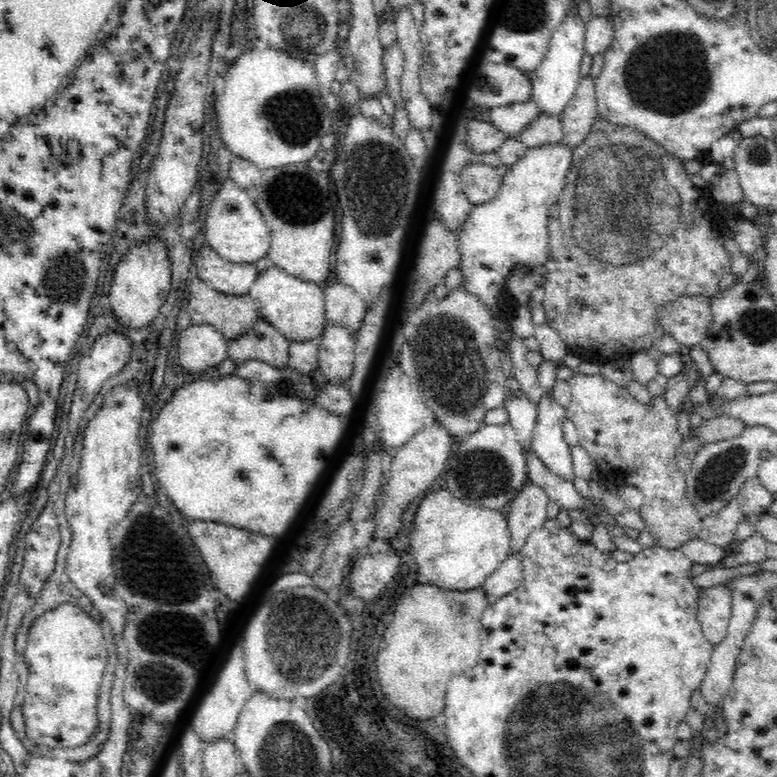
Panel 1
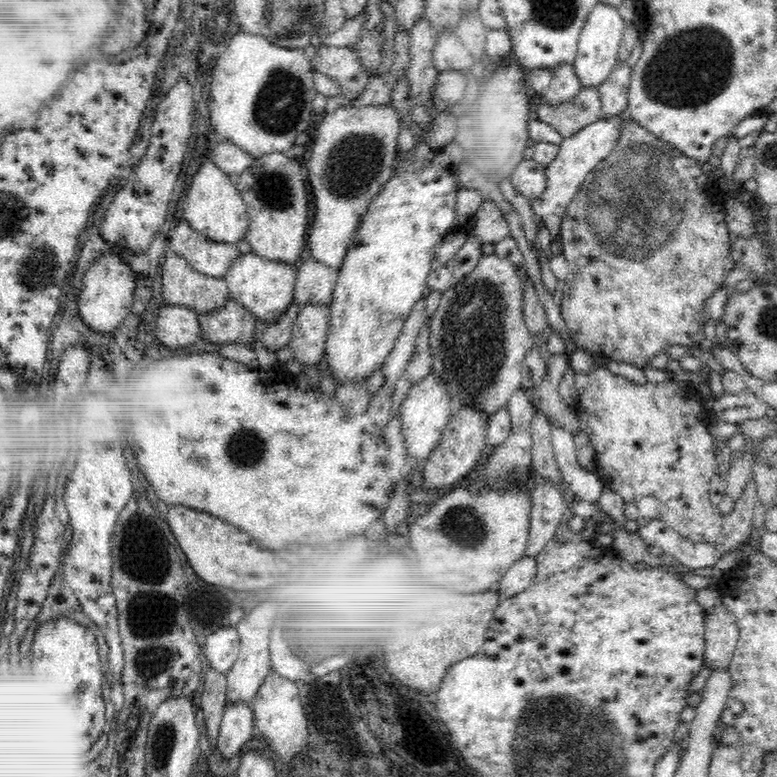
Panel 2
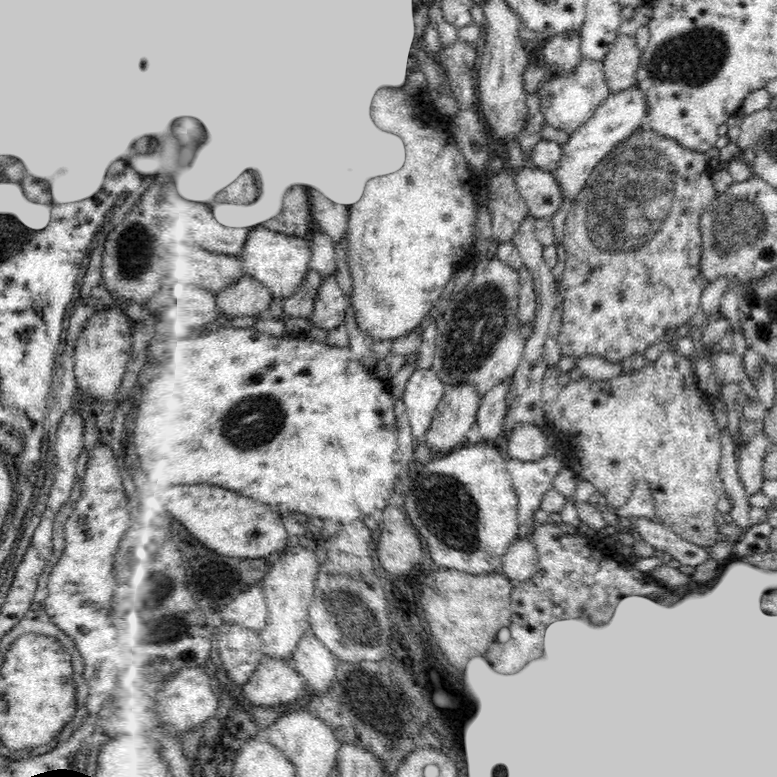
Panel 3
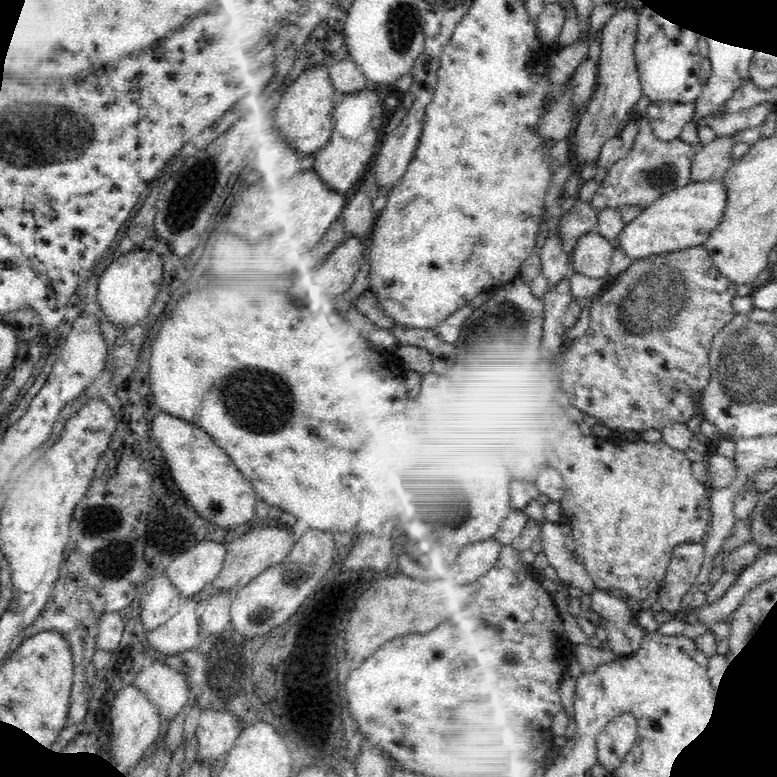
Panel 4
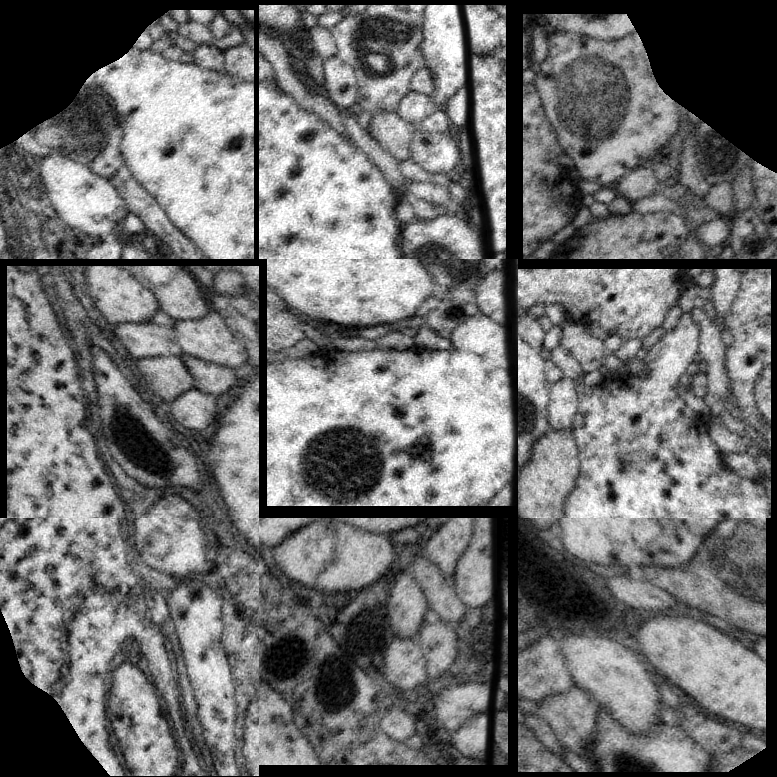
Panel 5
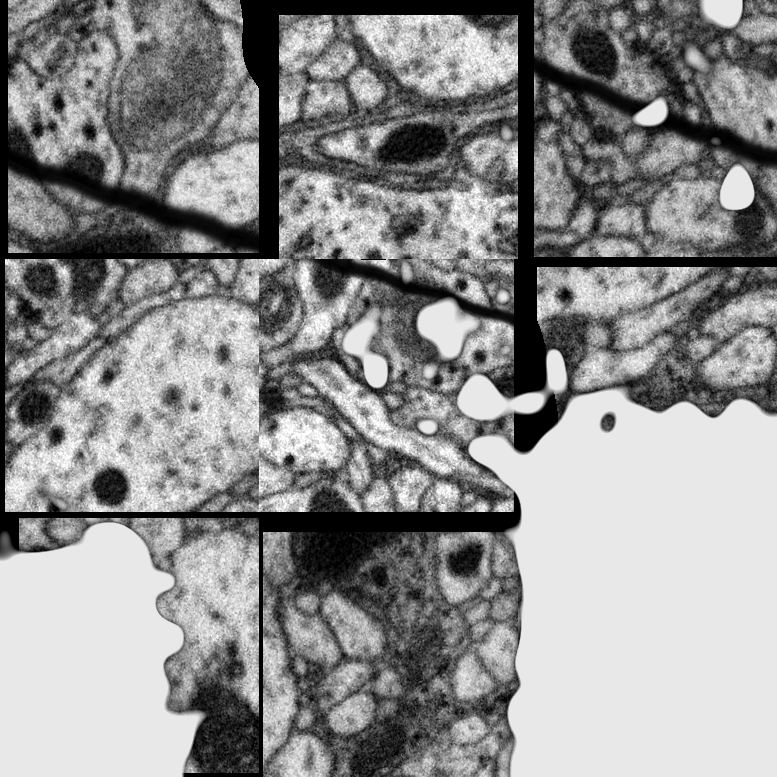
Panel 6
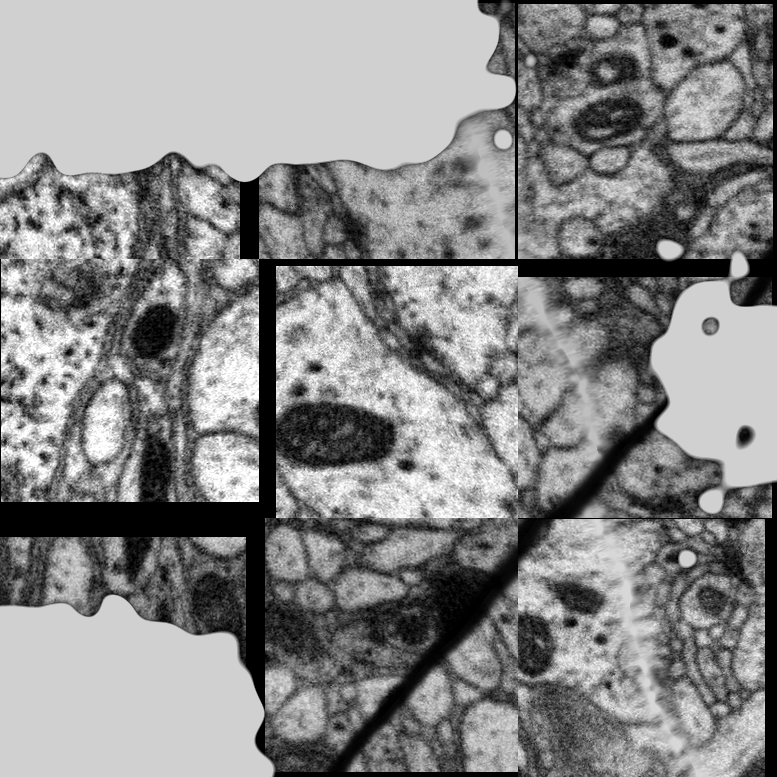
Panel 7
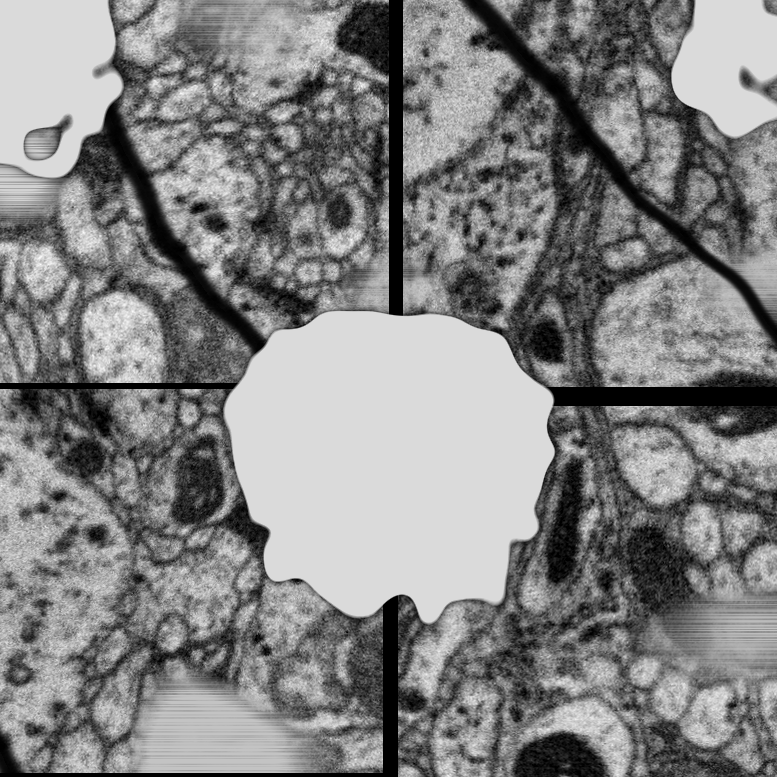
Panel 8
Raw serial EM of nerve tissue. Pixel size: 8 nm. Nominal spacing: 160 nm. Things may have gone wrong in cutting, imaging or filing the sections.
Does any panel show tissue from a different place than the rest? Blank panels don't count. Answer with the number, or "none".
none

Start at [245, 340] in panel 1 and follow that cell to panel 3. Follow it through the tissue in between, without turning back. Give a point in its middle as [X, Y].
[246, 297]

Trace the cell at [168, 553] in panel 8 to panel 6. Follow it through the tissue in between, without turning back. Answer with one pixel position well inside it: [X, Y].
[151, 276]

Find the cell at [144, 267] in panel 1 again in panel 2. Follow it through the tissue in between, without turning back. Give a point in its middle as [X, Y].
[108, 290]

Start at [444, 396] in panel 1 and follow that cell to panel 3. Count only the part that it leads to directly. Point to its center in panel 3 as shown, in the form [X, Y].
[476, 338]

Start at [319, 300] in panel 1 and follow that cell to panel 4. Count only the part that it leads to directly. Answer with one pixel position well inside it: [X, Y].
[308, 213]

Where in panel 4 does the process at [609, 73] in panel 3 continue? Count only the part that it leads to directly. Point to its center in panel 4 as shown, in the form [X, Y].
[712, 162]

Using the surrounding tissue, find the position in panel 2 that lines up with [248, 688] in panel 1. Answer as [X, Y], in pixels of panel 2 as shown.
[258, 686]

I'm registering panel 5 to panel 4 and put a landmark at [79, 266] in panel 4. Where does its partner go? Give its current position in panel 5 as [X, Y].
[111, 549]

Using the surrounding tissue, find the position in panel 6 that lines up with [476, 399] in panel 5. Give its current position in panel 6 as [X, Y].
[208, 587]

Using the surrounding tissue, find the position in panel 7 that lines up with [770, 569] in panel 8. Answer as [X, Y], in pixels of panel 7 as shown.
[366, 571]

